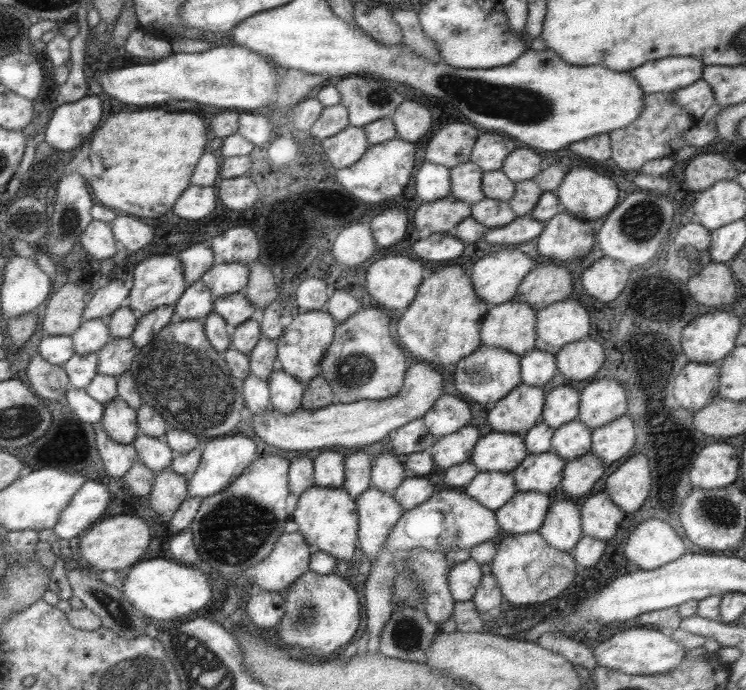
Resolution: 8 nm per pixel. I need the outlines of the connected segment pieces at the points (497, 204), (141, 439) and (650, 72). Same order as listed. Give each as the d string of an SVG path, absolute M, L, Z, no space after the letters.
M484 197L471 204L471 217L488 228L496 228L506 226L517 217L517 214L511 209L508 201Z
M140 433L132 443L137 450L139 461L151 471L157 473L170 468L176 452L168 446L164 437L154 438Z
M669 56L648 61L629 73L636 79L645 94L672 92L695 83L706 65L692 56Z

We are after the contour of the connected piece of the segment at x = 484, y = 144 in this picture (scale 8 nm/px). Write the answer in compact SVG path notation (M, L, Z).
M481 134L476 140L470 161L483 171L500 170L506 157L521 144L506 135Z

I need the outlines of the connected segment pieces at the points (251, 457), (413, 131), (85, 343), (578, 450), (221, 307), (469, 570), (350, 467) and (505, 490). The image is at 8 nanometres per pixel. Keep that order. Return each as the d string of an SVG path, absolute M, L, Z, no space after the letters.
M228 434L214 438L214 440L209 440L203 444L198 468L189 478L189 496L205 499L224 490L226 486L232 484L245 471L245 468L249 467L260 455L260 452L256 450L254 440L250 440L248 436L242 436L242 434L238 434L238 436L230 436Z
M412 100L402 102L391 120L396 126L398 138L406 142L418 142L432 126L431 111Z
M101 318L83 320L77 329L78 331L72 335L72 338L75 344L74 348L78 354L97 353L112 339L107 321Z
M574 420L555 429L553 434L553 450L566 462L577 459L592 450L592 429Z
M244 291L216 297L213 301L213 311L220 314L228 324L236 327L259 314Z
M470 557L451 568L448 573L448 586L450 586L450 592L455 602L472 600L482 580L480 565L477 560Z
M364 450L345 456L345 481L343 487L354 499L372 486L371 470L373 461L374 459L370 458Z
M479 471L464 491L486 508L495 511L519 490L512 472Z

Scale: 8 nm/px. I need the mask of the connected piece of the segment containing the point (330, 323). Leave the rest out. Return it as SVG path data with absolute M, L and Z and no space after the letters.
M309 310L299 312L285 328L285 332L298 330L301 334L300 341L297 344L289 344L286 339L284 339L284 335L277 339L277 358L280 360L282 368L306 386L309 380L321 374L321 360L326 352L328 352L329 346L334 340L337 325L337 320L334 320L332 315L327 311Z

